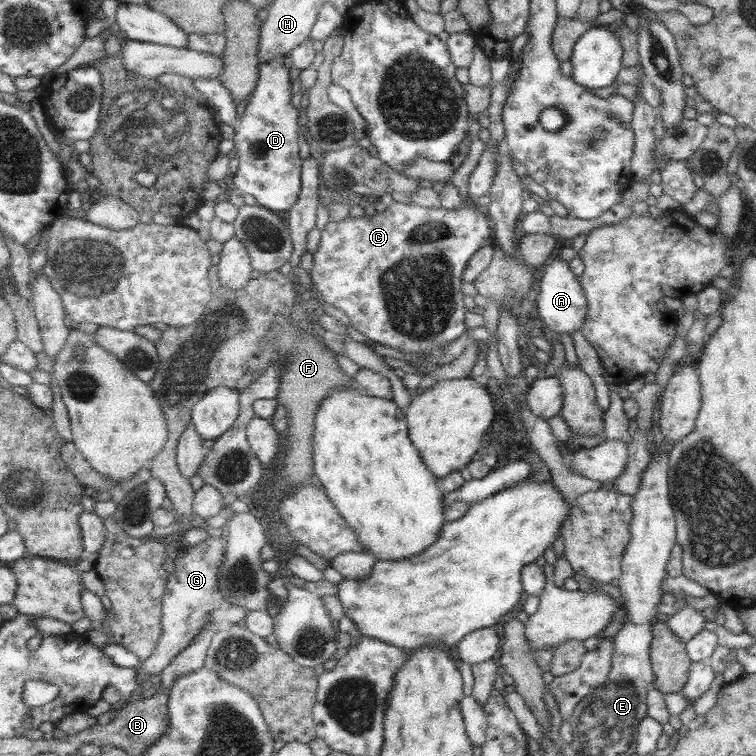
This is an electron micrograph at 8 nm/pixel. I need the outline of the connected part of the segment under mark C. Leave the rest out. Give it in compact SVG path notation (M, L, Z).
M395 201L381 213L367 209L365 214L358 219L353 219L353 217L347 217L343 220L329 219L325 228L321 230L321 241L316 253L313 254L313 265L310 272L311 280L313 280L315 288L321 294L321 298L333 307L342 310L350 318L351 325L368 339L383 346L406 350L406 352L439 351L439 346L449 345L453 340L457 340L468 328L465 325L465 314L469 310L465 308L463 292L461 292L461 286L463 286L464 282L464 270L468 268L473 255L486 244L492 242L493 234L494 231L489 226L489 219L483 216L475 205L462 203L459 208L449 210L443 206L441 208L429 208L415 202L401 203Z

